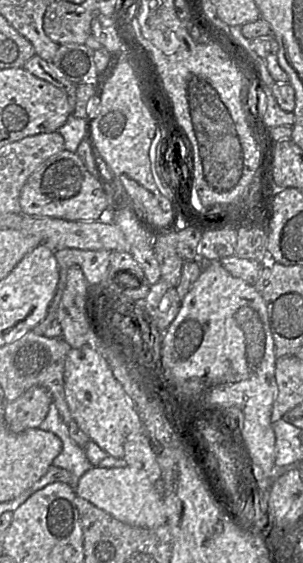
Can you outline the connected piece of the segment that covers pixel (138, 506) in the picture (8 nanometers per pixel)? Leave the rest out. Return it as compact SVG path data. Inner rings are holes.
M132 466L92 467L78 481L74 492L115 519L135 527L156 528L167 523L166 507L162 498L144 472Z

